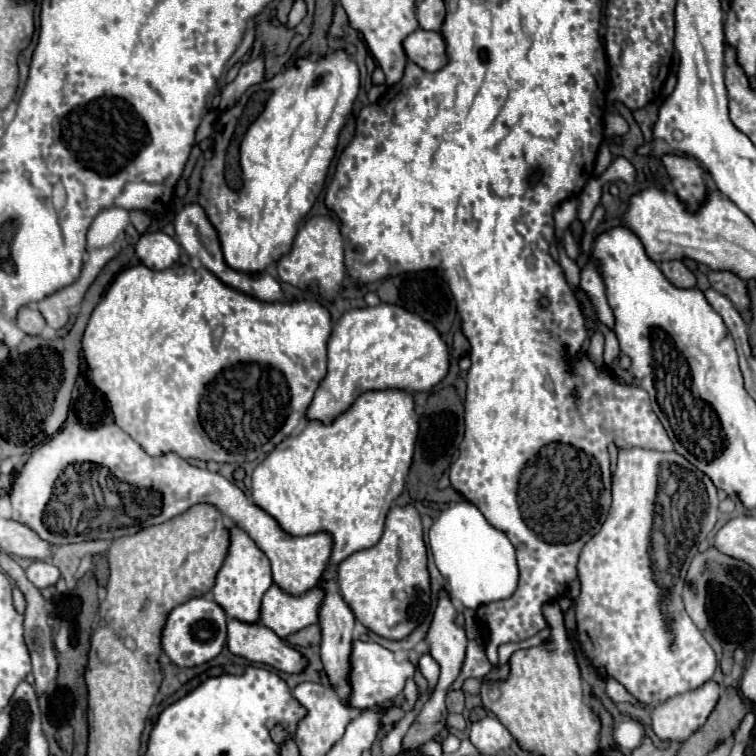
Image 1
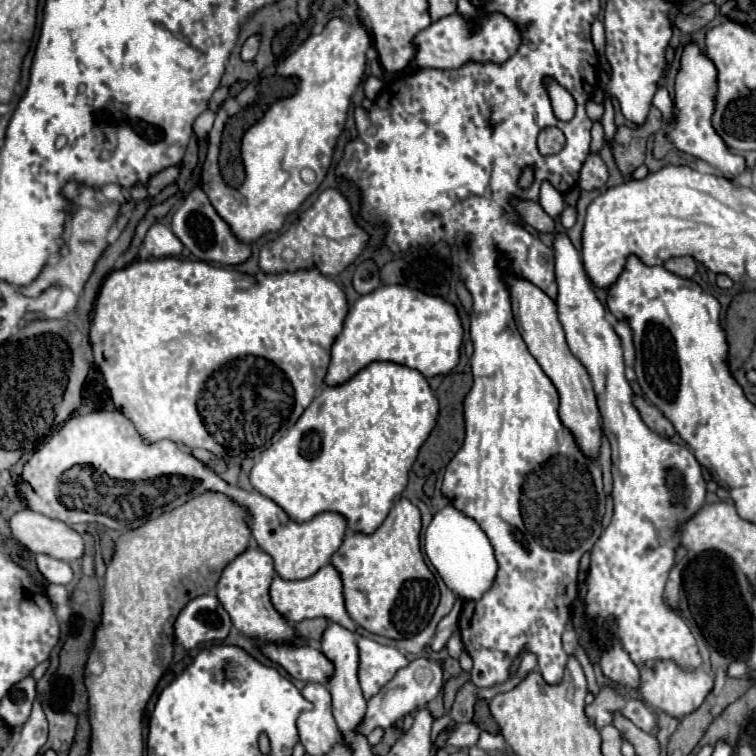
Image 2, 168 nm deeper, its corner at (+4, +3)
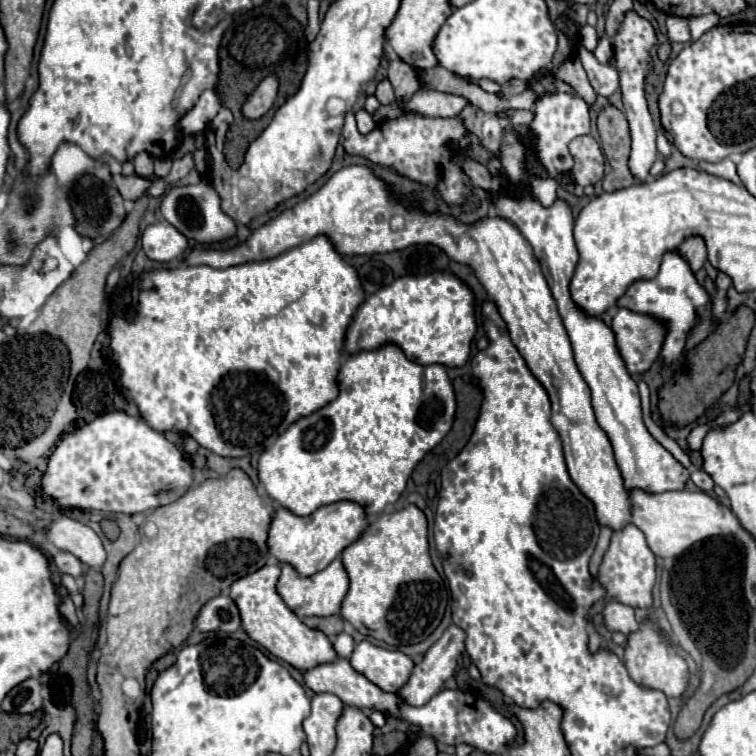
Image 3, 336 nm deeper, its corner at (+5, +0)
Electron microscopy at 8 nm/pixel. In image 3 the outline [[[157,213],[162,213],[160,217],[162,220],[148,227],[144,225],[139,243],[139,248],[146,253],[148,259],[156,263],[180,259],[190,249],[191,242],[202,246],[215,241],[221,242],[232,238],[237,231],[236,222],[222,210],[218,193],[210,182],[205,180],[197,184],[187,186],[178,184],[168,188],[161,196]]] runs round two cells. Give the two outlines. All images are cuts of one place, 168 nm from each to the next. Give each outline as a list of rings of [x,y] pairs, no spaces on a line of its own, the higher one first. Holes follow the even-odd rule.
[[[205,180],[197,184],[187,186],[178,184],[168,188],[161,196],[161,203],[157,213],[162,213],[160,219],[176,227],[176,230],[187,237],[190,242],[202,246],[215,241],[228,240],[237,231],[236,222],[222,210],[218,193],[216,193],[210,182]]]
[[[158,221],[160,223],[142,227],[139,248],[146,253],[148,259],[156,263],[180,259],[190,249],[190,240],[170,223]]]

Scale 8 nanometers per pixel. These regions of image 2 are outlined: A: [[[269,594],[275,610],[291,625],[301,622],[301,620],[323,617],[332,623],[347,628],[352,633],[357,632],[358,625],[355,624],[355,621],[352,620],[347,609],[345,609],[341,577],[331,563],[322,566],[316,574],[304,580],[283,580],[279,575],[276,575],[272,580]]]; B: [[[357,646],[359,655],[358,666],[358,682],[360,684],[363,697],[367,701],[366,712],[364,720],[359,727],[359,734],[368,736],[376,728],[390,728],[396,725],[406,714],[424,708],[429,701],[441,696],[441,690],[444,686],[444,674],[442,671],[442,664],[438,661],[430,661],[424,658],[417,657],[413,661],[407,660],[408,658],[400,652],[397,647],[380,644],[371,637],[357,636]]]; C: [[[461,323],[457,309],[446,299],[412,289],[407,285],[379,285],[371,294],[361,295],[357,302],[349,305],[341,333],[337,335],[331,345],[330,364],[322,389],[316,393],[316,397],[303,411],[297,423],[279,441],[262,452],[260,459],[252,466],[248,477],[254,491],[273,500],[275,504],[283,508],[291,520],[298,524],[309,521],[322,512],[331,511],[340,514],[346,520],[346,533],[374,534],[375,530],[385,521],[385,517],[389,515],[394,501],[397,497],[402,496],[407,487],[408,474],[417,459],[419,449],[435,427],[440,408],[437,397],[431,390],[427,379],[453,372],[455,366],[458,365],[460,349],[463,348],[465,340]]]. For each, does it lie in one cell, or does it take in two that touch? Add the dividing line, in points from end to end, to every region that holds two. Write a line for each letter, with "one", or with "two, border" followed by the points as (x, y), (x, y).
A: one
B: two, border (410, 662), (405, 667), (399, 669), (375, 694), (366, 700)
C: two, border (426, 379), (416, 369), (406, 365), (392, 361), (373, 361), (343, 383), (324, 385)

